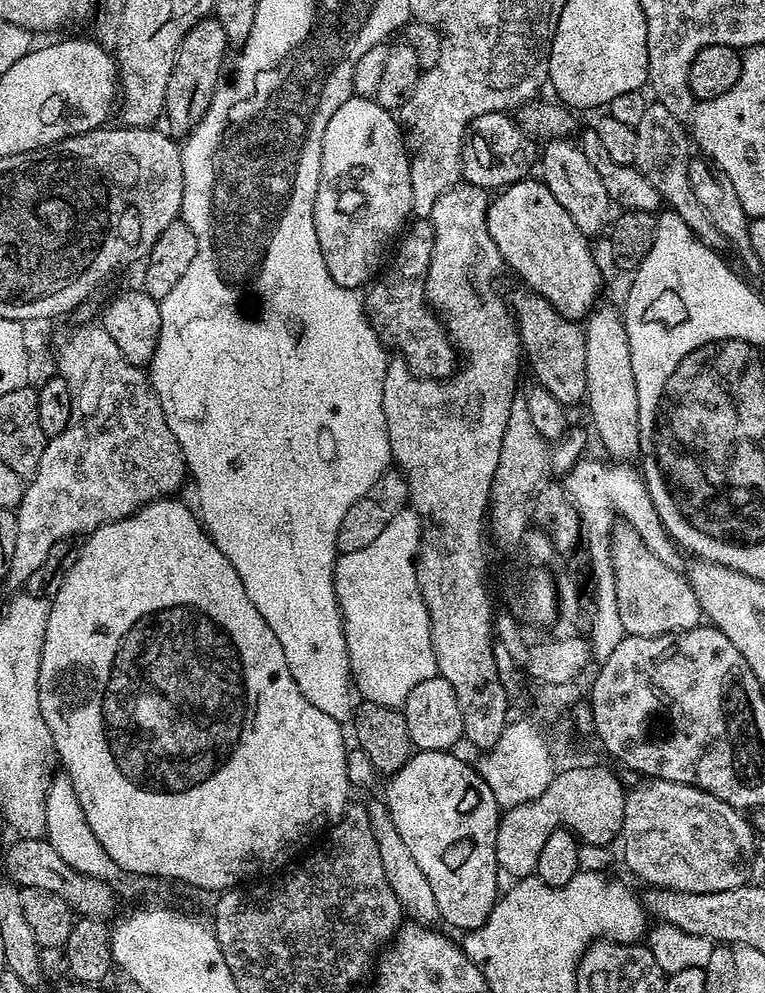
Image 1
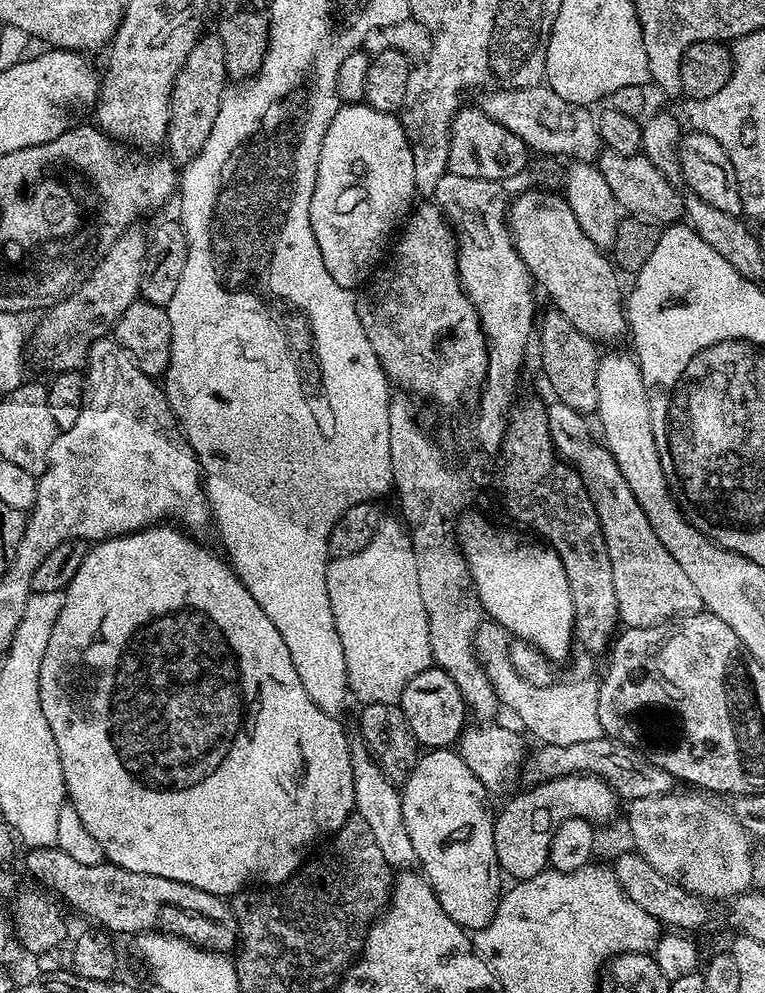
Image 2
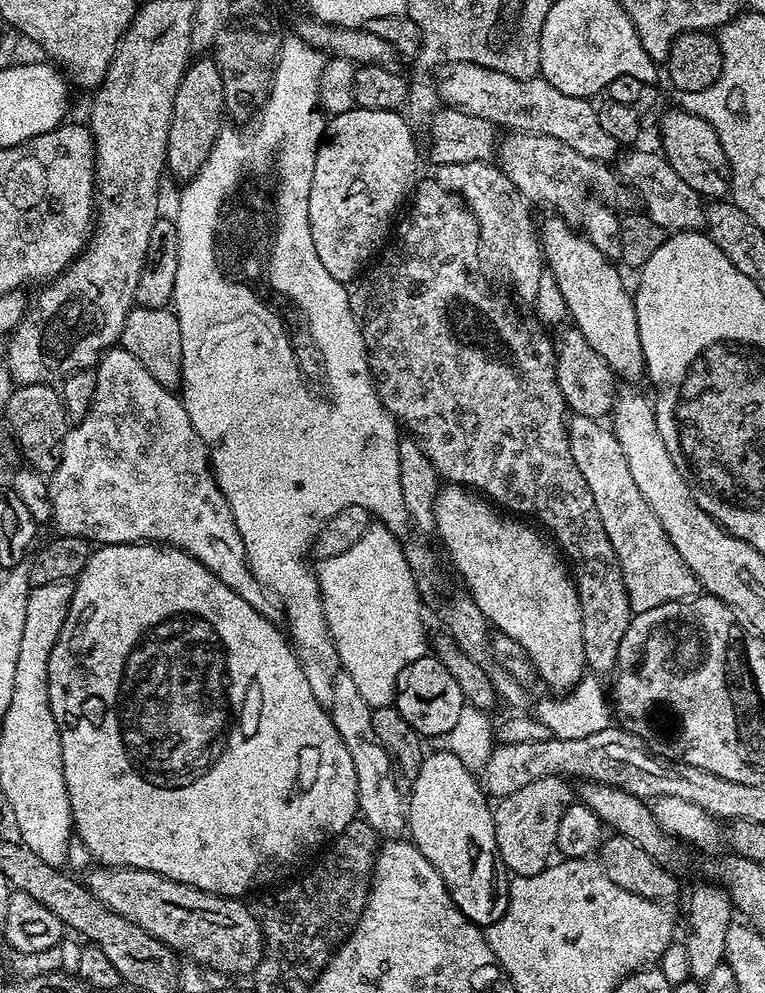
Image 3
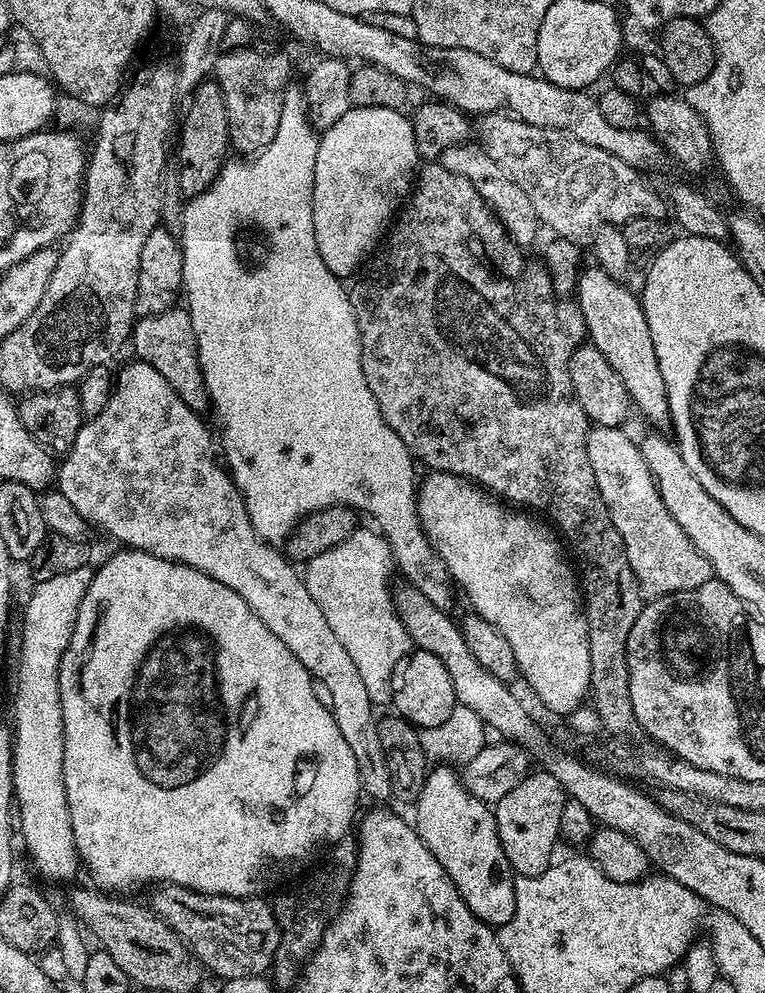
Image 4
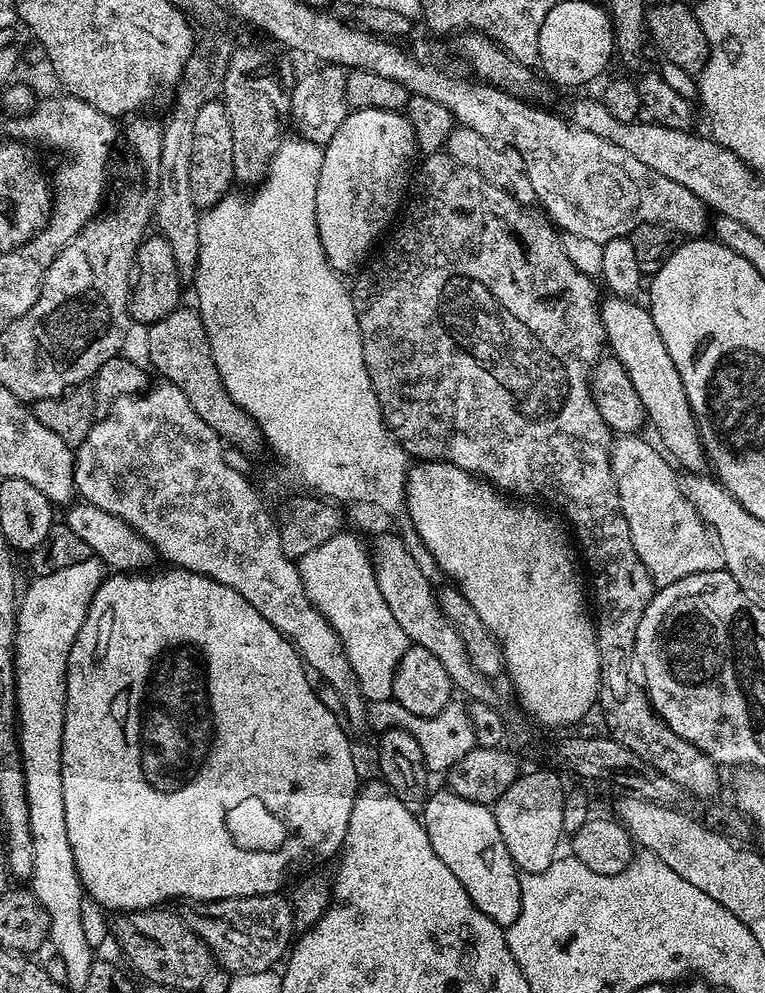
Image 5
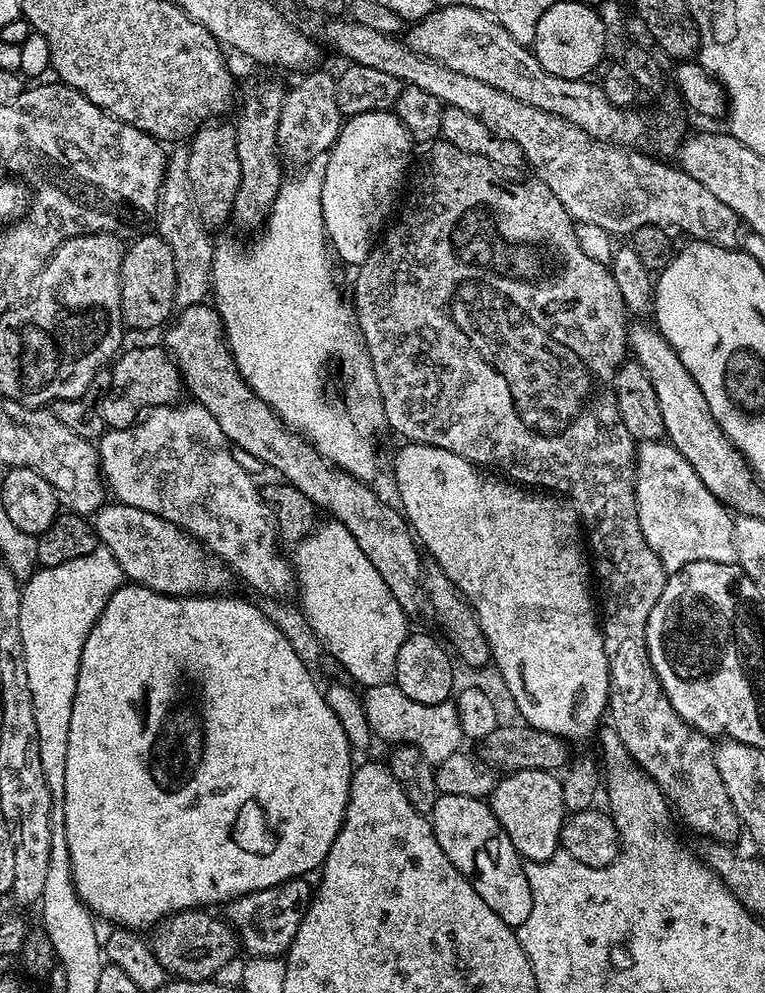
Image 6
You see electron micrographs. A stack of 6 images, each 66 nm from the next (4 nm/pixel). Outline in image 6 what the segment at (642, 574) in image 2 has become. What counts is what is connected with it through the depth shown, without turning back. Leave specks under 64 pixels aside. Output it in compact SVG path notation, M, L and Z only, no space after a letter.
M660 440L641 443L636 449L636 509L642 534L658 554L664 571L671 574L690 562L736 563L733 515L694 474L673 444Z

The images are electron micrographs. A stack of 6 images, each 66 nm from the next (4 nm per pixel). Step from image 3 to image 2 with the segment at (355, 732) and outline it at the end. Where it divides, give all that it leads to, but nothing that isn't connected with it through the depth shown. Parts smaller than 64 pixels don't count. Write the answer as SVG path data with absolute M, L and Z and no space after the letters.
M353 743L352 769L354 770L354 809L355 815L366 818L370 831L382 850L382 858L393 869L408 870L417 863L414 854L414 842L410 842L410 834L406 834L406 822L402 818L402 802L400 801L400 788L392 783L390 778L381 770L375 756L372 755L367 744Z

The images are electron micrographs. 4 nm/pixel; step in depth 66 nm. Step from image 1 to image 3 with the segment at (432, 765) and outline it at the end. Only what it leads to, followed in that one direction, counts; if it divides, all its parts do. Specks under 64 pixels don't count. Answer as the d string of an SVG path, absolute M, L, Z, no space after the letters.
M429 751L410 795L406 800L407 835L442 878L454 906L475 924L498 922L506 914L510 876L496 849L492 808L481 781L454 754Z

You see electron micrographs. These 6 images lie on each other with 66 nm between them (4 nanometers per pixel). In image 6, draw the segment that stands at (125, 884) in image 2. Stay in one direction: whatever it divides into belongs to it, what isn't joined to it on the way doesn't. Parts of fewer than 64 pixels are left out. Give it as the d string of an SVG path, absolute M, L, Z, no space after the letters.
M304 878L287 880L278 886L270 886L266 890L251 892L245 896L239 896L237 900L230 900L226 905L227 923L232 925L233 932L236 933L239 943L248 951L249 957L253 956L279 956L283 957L288 951L288 947L294 942L294 934L298 934L298 926L302 926L302 918L306 914L308 905L314 899L313 885L308 885L309 881Z

